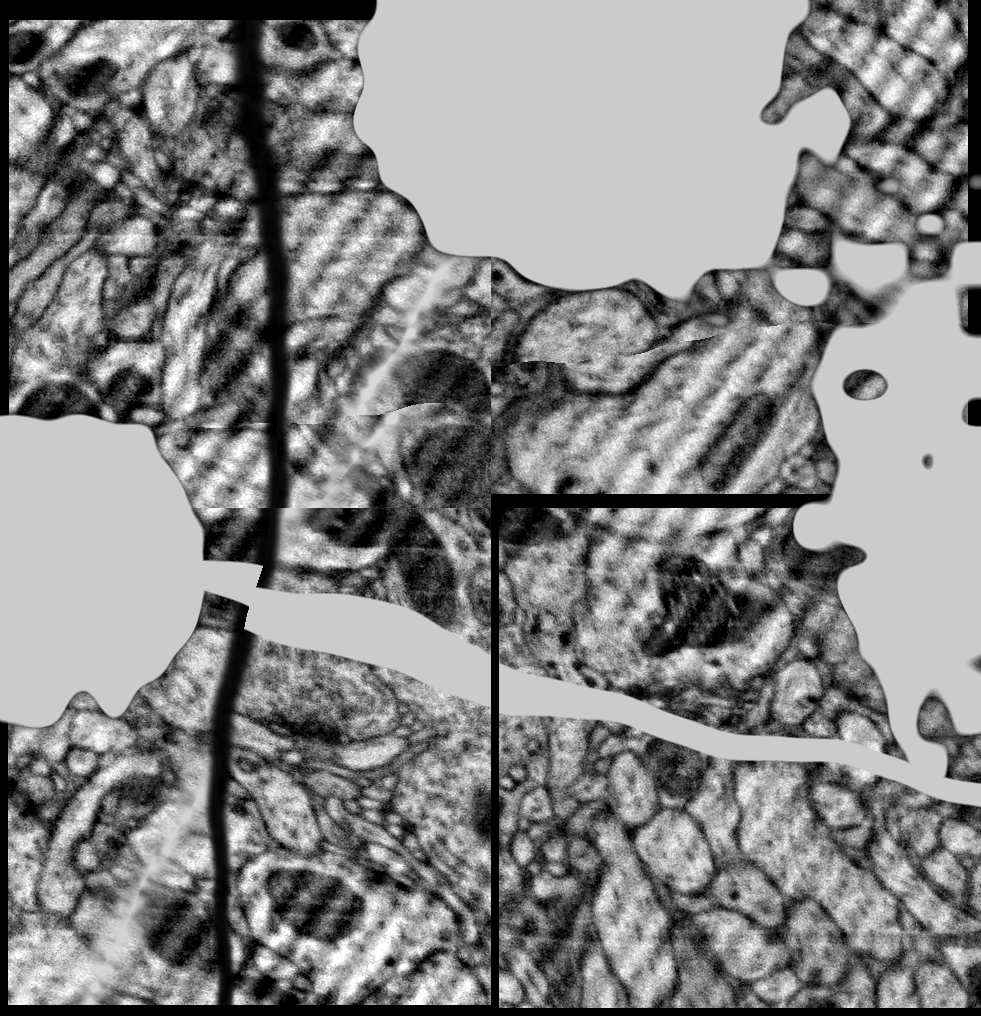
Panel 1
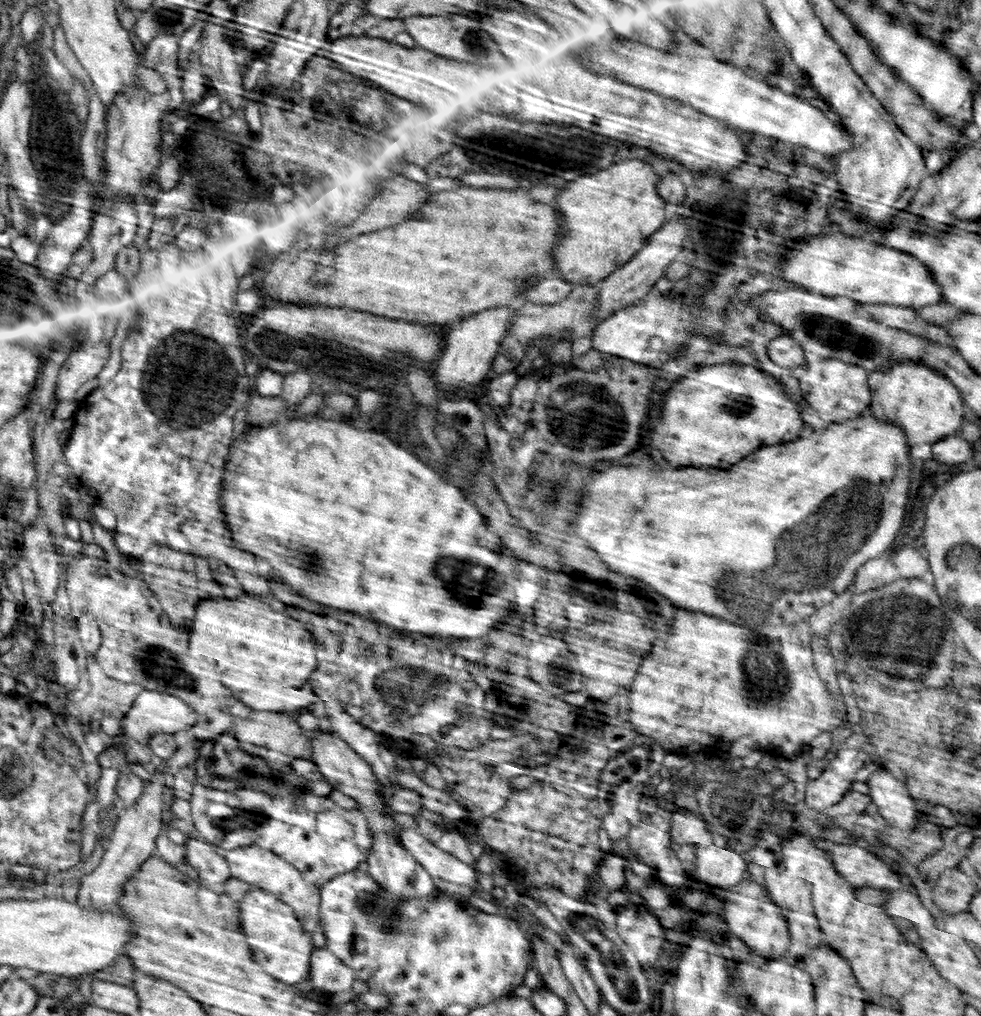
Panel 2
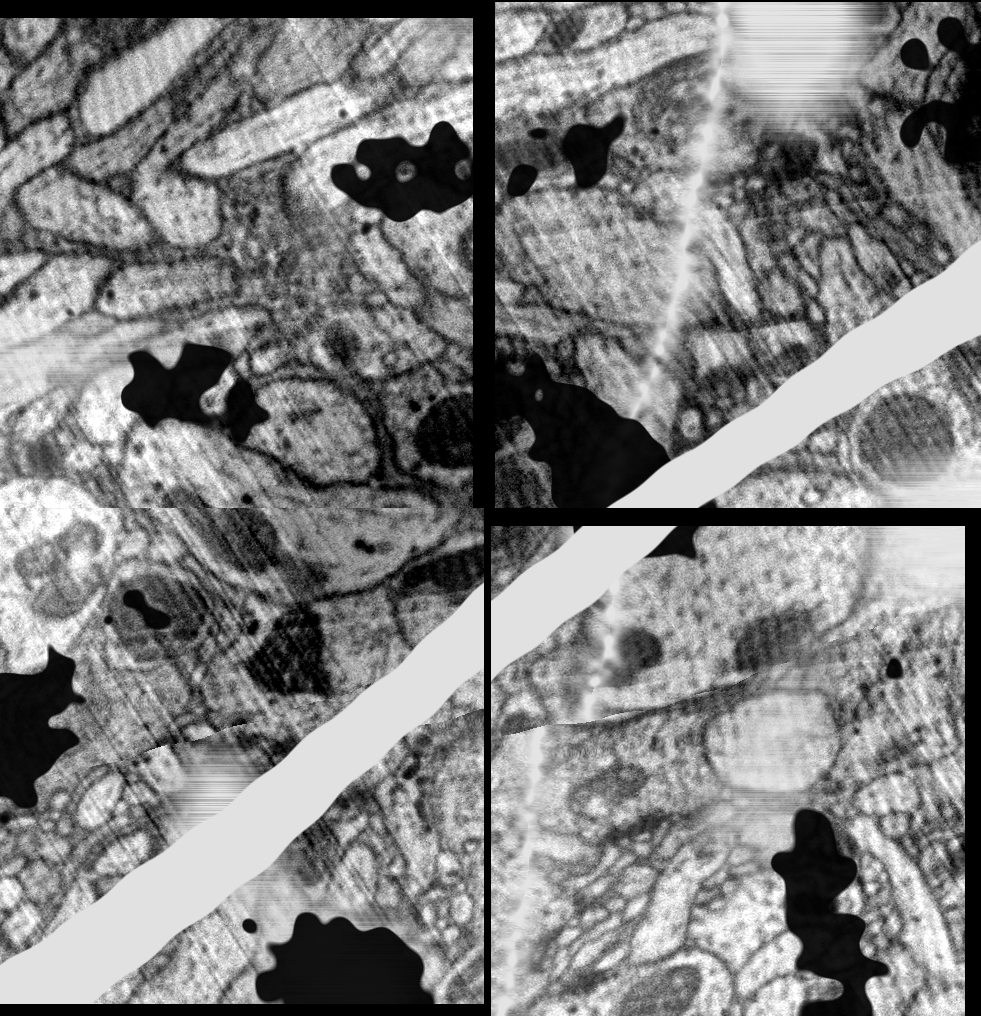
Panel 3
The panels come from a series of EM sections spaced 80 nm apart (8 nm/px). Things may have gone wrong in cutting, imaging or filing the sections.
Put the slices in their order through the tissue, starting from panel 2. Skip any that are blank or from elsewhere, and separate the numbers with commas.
2, 3, 1

